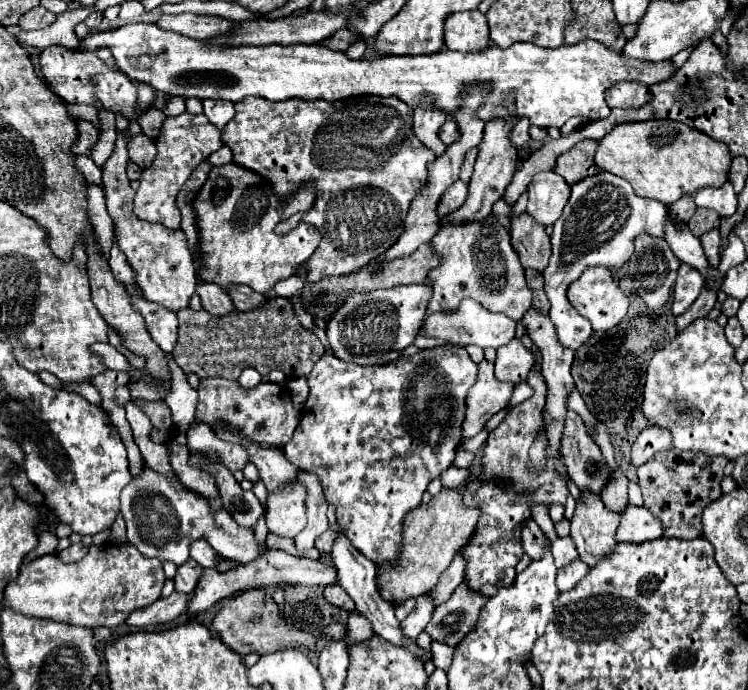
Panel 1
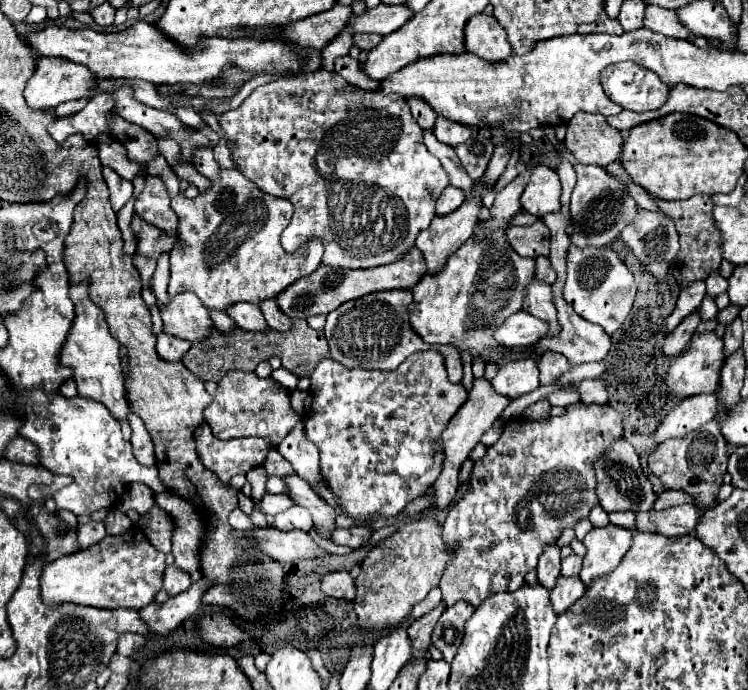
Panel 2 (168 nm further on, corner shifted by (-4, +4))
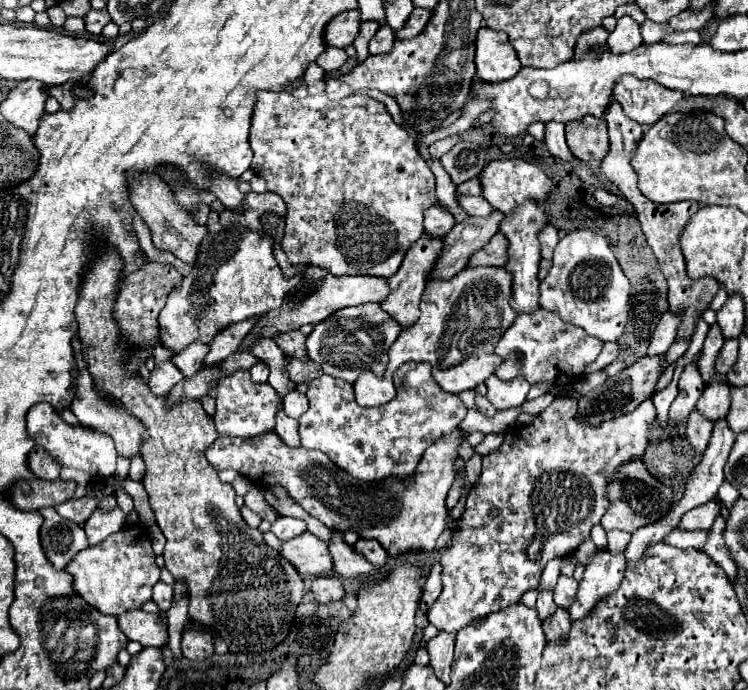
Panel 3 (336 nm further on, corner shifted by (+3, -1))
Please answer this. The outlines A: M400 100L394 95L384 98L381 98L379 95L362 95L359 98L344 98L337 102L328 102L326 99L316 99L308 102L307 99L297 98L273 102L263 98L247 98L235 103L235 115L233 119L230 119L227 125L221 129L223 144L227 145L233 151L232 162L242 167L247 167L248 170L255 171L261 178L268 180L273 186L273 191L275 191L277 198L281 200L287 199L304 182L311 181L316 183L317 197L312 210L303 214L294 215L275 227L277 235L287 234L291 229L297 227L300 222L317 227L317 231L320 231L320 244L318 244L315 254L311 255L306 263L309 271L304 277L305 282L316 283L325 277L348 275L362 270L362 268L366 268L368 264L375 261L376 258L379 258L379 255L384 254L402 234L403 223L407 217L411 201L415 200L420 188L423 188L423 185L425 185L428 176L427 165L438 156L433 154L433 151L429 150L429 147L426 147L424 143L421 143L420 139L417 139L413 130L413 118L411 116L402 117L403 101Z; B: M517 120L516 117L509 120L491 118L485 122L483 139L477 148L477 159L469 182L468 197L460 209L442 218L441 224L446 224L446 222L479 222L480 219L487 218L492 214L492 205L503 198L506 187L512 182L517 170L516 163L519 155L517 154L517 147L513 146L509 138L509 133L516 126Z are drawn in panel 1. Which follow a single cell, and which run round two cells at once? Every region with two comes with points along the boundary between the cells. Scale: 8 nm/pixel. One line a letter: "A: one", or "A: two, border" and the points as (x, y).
A: one
B: one

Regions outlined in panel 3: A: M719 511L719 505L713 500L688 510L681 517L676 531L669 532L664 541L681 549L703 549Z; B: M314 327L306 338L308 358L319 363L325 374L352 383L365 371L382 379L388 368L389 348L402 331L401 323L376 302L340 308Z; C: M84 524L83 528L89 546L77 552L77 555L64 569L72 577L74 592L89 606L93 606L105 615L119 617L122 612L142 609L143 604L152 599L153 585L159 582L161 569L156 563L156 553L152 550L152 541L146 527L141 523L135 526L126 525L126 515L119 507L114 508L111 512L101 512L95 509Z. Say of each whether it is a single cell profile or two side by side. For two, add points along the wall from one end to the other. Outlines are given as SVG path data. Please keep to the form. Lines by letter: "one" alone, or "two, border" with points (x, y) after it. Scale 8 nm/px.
A: two, border (677, 529), (694, 529), (710, 529)
B: one
C: two, border (126, 525), (114, 531), (100, 542), (89, 545)

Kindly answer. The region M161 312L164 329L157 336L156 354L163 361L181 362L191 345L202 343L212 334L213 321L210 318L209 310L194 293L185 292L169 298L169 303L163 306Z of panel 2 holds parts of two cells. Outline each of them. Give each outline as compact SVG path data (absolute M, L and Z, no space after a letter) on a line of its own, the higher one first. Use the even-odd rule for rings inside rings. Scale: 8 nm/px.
M185 292L169 298L161 312L163 332L188 340L191 345L202 343L212 334L213 321L209 310L194 293Z
M161 332L157 336L156 354L163 361L181 362L190 347L191 344L188 340L178 339L175 336L168 335L167 332Z

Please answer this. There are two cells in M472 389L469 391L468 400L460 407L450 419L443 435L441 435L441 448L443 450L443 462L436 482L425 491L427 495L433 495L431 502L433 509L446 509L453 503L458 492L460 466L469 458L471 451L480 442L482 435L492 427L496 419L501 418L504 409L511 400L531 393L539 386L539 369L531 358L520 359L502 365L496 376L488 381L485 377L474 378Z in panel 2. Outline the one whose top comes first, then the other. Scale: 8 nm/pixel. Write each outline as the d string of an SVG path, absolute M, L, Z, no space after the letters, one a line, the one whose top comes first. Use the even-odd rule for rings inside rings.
M531 358L520 359L502 365L491 380L496 393L507 399L516 399L531 393L539 386L539 369Z
M474 378L472 389L469 391L468 400L460 407L460 410L455 413L450 419L443 435L441 435L441 448L443 450L443 462L441 471L436 482L425 491L427 495L433 495L434 501L431 502L433 509L446 509L453 503L453 499L458 492L460 466L469 458L471 451L480 442L482 435L492 427L496 419L501 418L504 409L508 407L511 399L504 398L503 395L496 393L492 388L491 381L482 378Z

